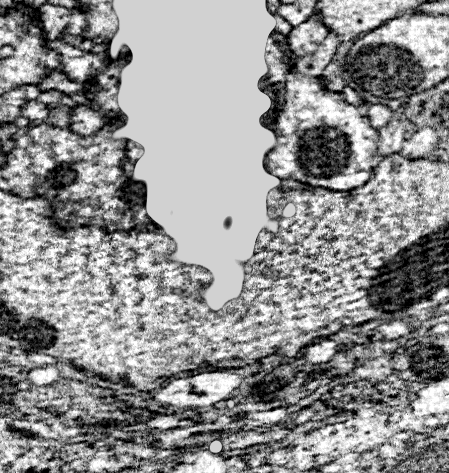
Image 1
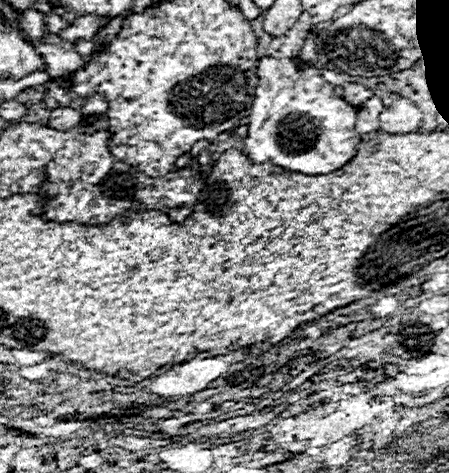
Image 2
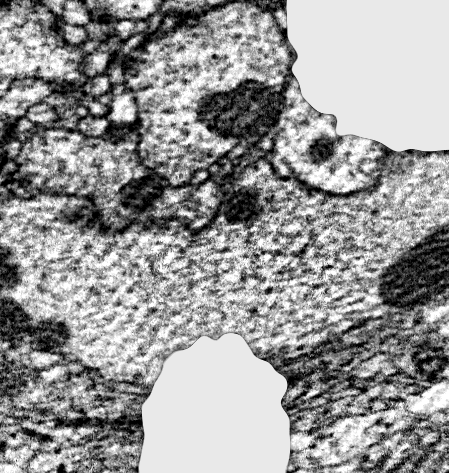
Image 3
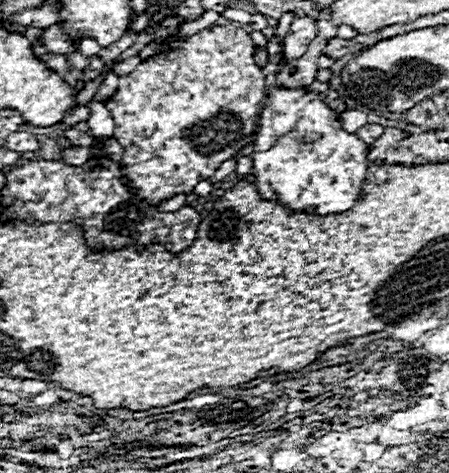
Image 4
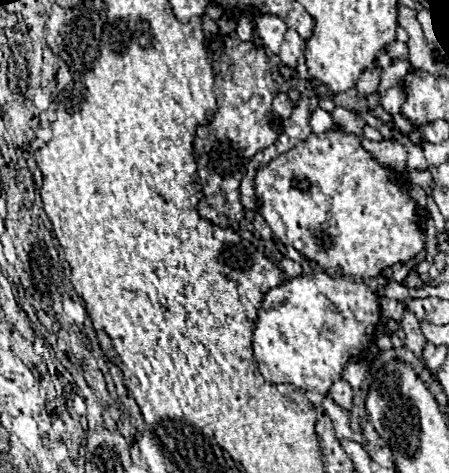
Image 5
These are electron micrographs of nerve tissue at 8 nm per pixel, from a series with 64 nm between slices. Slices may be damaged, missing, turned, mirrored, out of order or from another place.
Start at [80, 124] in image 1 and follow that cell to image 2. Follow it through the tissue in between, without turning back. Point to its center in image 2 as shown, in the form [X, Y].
[62, 119]

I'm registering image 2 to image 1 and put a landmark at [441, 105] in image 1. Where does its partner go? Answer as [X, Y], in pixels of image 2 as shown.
[414, 82]

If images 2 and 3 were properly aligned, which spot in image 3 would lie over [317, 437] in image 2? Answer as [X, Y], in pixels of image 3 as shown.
[326, 455]

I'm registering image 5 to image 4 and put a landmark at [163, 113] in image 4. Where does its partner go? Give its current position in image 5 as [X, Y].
[334, 180]

